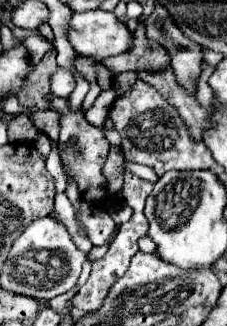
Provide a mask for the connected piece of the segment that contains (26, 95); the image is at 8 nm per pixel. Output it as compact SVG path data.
M55 50L47 52L27 78L25 88L17 94L17 100L23 108L35 108L35 110L51 108L51 74L57 70L55 56L57 56Z

